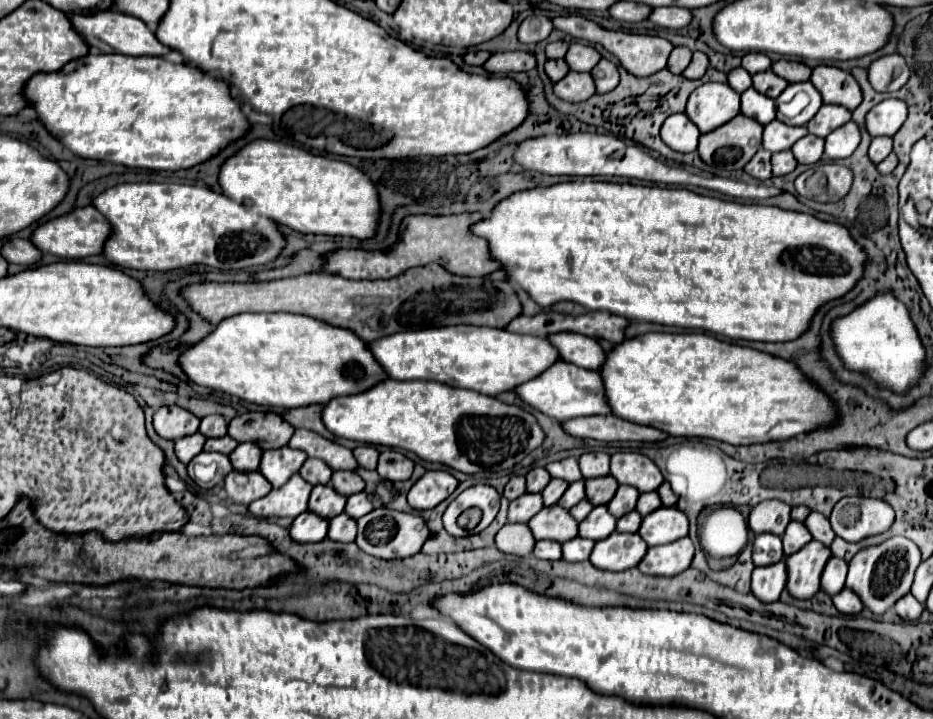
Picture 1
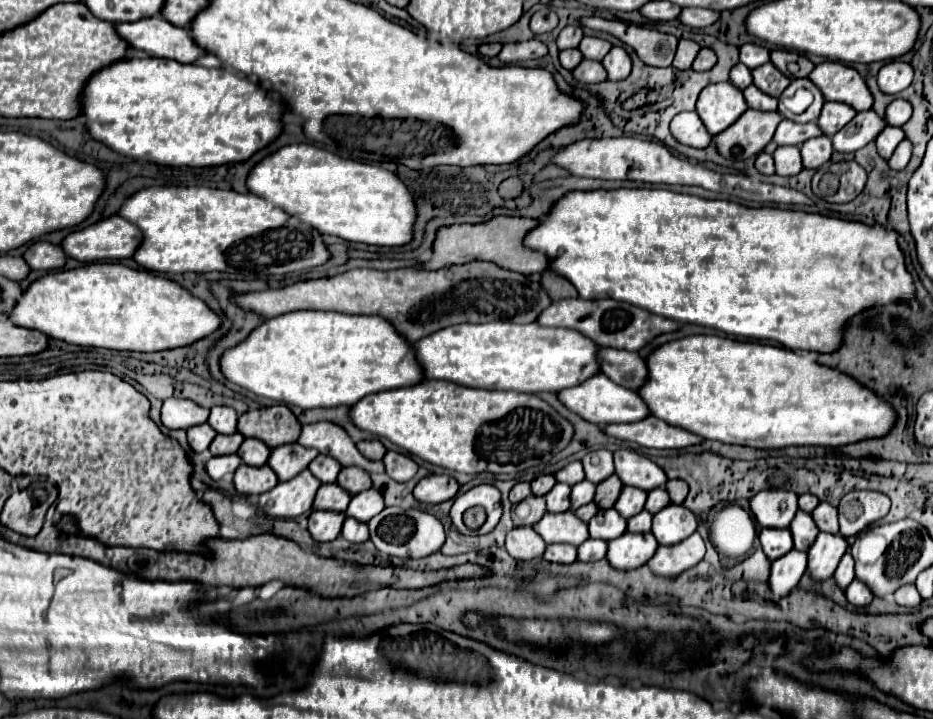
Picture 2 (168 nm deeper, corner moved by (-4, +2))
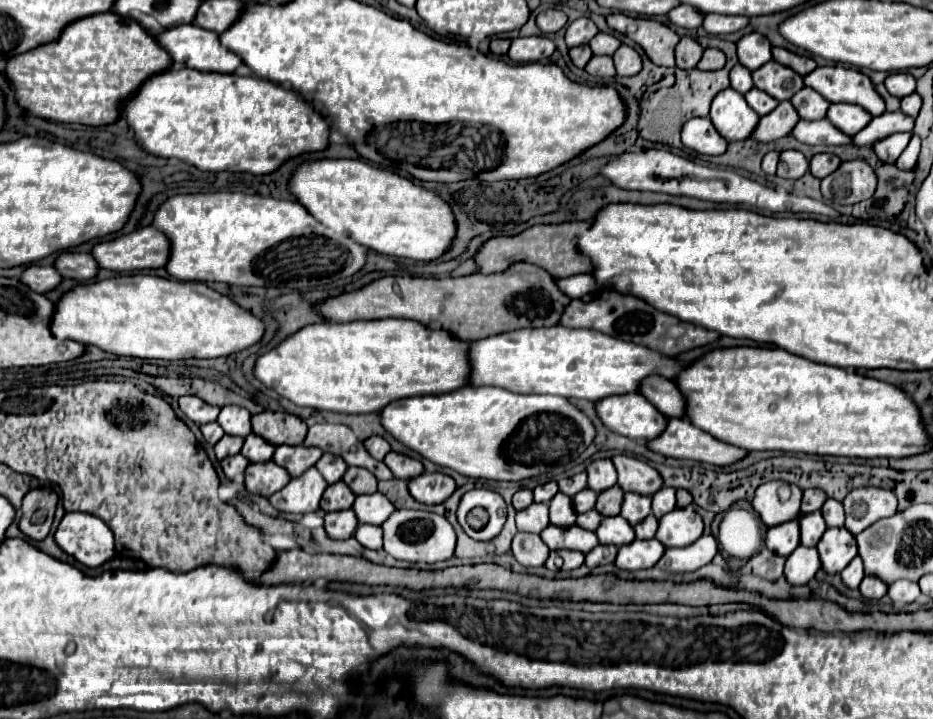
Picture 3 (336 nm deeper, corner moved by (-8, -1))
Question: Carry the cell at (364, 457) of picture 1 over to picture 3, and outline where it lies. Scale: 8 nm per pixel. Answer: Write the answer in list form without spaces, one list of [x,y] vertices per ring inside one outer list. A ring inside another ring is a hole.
[[[371,436],[371,438],[367,438],[363,444],[365,444],[367,452],[369,452],[375,460],[383,460],[383,458],[387,456],[387,452],[391,450],[391,448],[389,448],[389,442],[387,442],[385,438],[381,438],[381,436]]]

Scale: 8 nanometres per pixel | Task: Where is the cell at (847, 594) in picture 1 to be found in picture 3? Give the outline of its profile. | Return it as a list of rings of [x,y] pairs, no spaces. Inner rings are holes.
[[[865,576],[859,590],[867,600],[881,600],[887,592],[887,584],[883,584],[883,580],[879,580],[877,576]]]

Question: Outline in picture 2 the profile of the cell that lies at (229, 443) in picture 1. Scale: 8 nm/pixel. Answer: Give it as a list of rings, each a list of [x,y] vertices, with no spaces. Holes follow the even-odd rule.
[[[233,433],[233,435],[217,435],[211,445],[209,445],[209,453],[211,455],[231,455],[237,453],[237,449],[243,443],[243,435],[241,433]]]

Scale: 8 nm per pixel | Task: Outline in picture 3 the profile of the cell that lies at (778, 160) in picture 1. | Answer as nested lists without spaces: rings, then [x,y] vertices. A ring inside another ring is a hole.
[[[785,150],[781,152],[781,160],[779,160],[779,168],[777,168],[777,176],[779,178],[801,178],[805,172],[809,170],[809,160],[797,152],[797,150]]]

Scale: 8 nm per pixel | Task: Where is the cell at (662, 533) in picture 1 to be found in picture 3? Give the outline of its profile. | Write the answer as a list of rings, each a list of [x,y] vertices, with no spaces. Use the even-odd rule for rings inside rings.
[[[693,506],[687,508],[675,508],[675,512],[669,512],[659,520],[657,540],[669,546],[689,546],[703,534],[703,520],[693,510]]]

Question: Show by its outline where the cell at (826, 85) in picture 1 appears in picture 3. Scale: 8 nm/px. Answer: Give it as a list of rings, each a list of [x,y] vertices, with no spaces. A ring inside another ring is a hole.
[[[823,66],[815,68],[805,78],[805,86],[811,86],[823,94],[829,102],[849,102],[865,108],[873,116],[885,112],[885,102],[877,94],[869,76],[859,70],[843,66]]]

